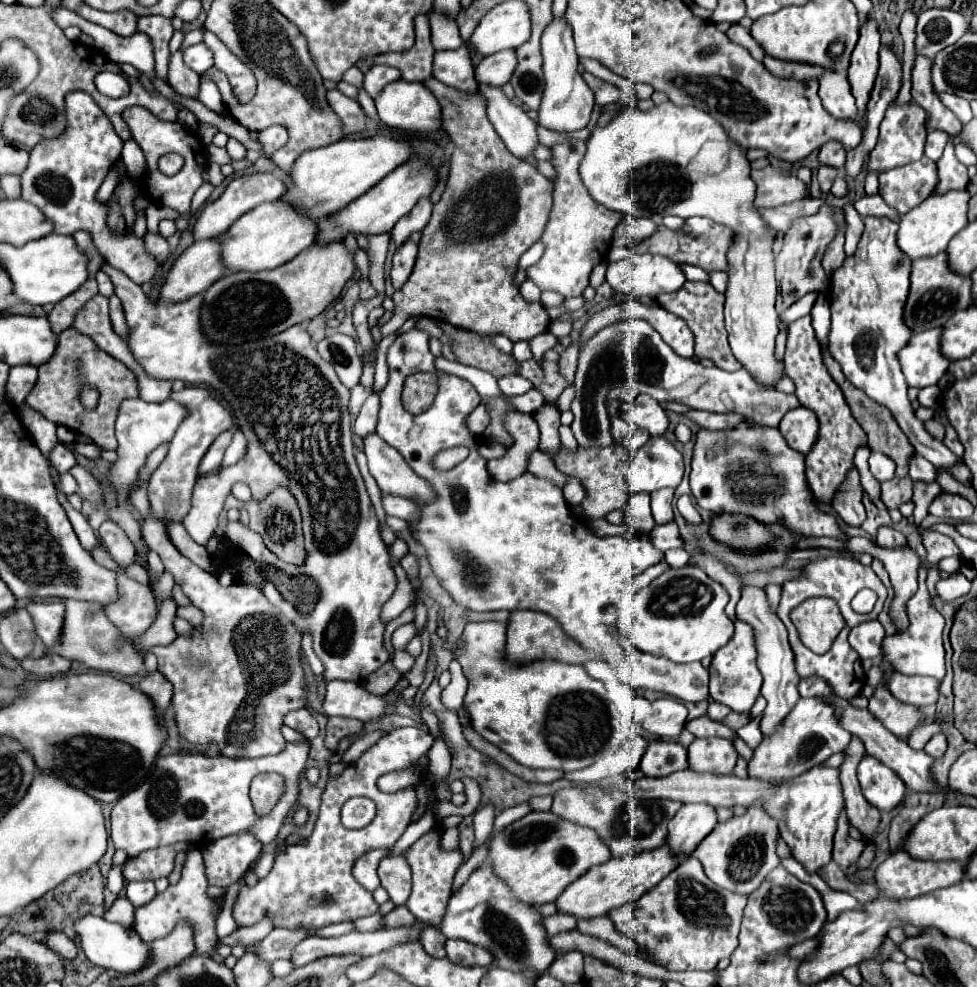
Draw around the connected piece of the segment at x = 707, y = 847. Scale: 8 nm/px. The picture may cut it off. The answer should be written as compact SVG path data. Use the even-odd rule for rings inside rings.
M755 803L747 809L745 815L733 817L727 823L717 823L707 839L697 845L693 855L701 861L705 875L717 887L729 889L739 895L749 895L763 883L767 873L779 865L779 857L775 853L777 835L777 823Z

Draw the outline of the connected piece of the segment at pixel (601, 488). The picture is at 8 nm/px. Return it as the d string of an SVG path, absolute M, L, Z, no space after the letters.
M615 443L613 447L605 447L605 449L599 449L599 447L583 449L583 447L579 447L575 453L569 453L565 447L561 447L561 451L555 455L555 463L557 463L557 469L561 473L573 475L585 485L587 497L581 503L583 513L589 519L597 519L597 517L605 517L607 513L611 513L615 509L627 507L629 487L625 483L625 475L623 475L621 467L625 463L629 463L629 457L631 457L631 451L625 449L621 443Z

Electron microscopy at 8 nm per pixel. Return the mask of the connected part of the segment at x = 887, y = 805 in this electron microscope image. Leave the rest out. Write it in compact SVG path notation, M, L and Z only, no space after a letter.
M865 755L861 759L857 775L865 799L885 813L895 809L907 791L899 775L885 767L881 761L873 759L873 755Z

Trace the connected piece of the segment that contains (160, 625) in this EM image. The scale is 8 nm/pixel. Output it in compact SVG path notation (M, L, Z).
M165 599L161 603L159 615L155 619L155 623L145 631L141 645L143 647L153 647L153 645L171 645L173 639L177 639L177 633L173 629L173 617L175 617L175 601L173 599Z

